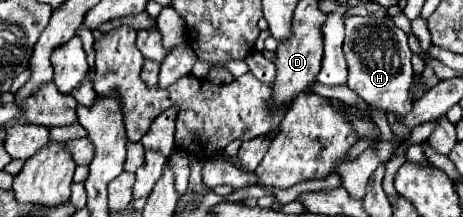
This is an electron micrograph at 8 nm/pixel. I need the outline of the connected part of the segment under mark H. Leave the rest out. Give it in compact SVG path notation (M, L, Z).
M351 16L345 18L345 58L349 66L347 86L363 98L367 104L375 104L379 108L393 110L397 118L409 112L409 88L413 84L411 70L411 48L407 46L407 34L399 30L389 18L375 16Z

